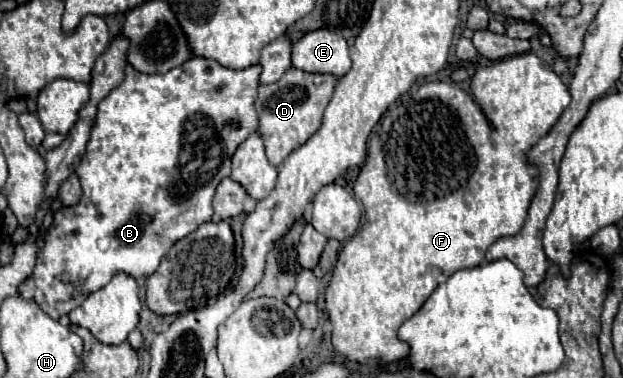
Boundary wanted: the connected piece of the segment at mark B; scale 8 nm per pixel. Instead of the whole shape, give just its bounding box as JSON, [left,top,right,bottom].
[19,57,261,319]

